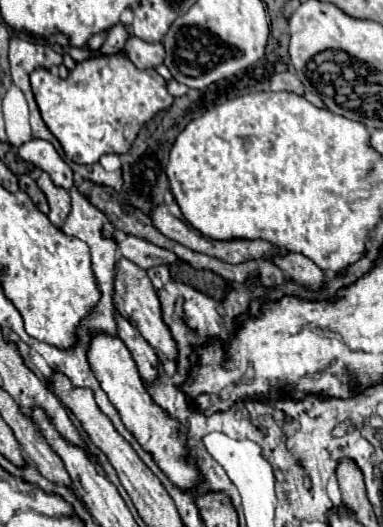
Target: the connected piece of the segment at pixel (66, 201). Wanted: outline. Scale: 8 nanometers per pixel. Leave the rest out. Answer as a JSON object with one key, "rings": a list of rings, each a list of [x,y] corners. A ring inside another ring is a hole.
{"rings":[[[40,173],[36,183],[42,189],[42,193],[46,195],[48,203],[50,203],[50,213],[48,213],[50,221],[56,227],[60,227],[64,223],[68,211],[70,211],[70,195],[68,195],[68,191],[62,189],[62,187],[56,187],[52,183],[52,179],[48,179],[48,175],[44,175],[44,173]]]}

